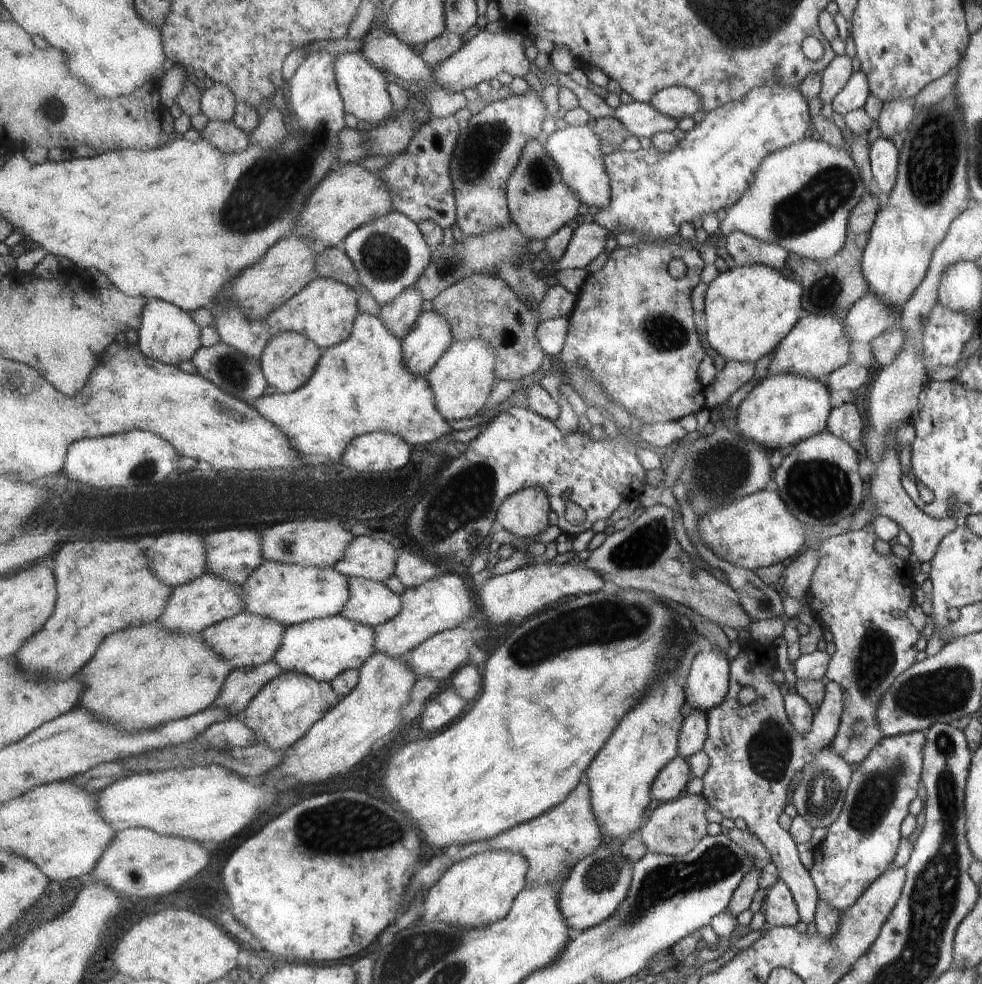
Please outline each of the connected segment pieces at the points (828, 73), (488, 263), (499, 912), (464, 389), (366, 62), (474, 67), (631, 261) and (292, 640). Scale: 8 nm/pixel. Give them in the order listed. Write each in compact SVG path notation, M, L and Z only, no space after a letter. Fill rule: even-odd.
M847 55L834 56L833 60L823 69L820 80L820 90L817 94L822 105L830 104L830 100L843 88L851 76L853 66Z
M513 221L507 228L489 230L487 234L481 234L481 236L460 238L457 235L452 258L432 260L426 272L412 287L423 296L423 300L433 301L443 290L447 290L447 287L453 286L455 282L463 278L475 274L493 275L505 280L522 301L537 309L536 305L546 296L550 287L544 280L544 272L533 272L533 266L523 262L523 255L526 254L525 250L528 249L529 241Z
M493 850L487 854L465 858L465 860L457 862L455 866L451 866L441 876L439 882L431 887L424 896L423 914L425 914L425 920L435 922L435 919L438 919L447 922L447 924L465 926L465 928L479 928L479 926L490 925L491 922L499 922L499 920L509 916L515 899L526 889L529 869L530 862L527 858L523 858L523 854L515 854L514 852L495 852Z
M482 338L454 342L443 354L435 368L428 374L428 378L434 387L439 410L447 421L473 418L481 414L498 380L495 360L497 360L495 352Z
M360 50L338 54L335 58L335 74L338 79L339 92L342 94L347 112L353 117L353 122L365 124L385 123L393 114L393 104L387 92L387 80L383 73L371 62L370 58Z
M485 29L475 35L463 48L440 64L433 74L440 87L447 92L461 93L467 88L477 87L479 83L497 78L501 72L508 72L513 77L525 78L531 70L531 61L523 44L524 35L515 29L511 34L503 32L491 34Z
M680 235L673 238L667 238L667 240L656 239L653 242L647 242L641 240L639 243L631 247L617 247L611 254L607 256L605 264L602 269L590 273L583 285L583 292L579 300L577 300L577 306L569 316L569 330L565 342L565 346L561 351L561 354L557 354L554 358L551 358L551 371L558 372L564 375L568 381L571 378L571 372L573 370L586 370L589 380L599 386L605 396L607 396L607 402L613 402L619 410L623 410L625 418L635 420L643 426L643 423L647 424L667 424L667 422L679 422L679 419L687 414L697 414L703 410L703 384L699 382L699 366L703 362L703 343L701 337L697 334L697 323L695 320L694 306L692 305L692 294L696 286L701 284L701 274L703 274L703 256L699 252L699 245L696 245L694 241L684 240ZM671 260L682 260L686 266L686 275L681 278L673 278L671 272L669 272L669 264Z
M342 614L317 619L313 622L287 627L281 648L275 653L272 663L279 664L283 672L291 674L307 674L315 678L317 682L332 682L347 670L360 670L365 662L369 661L375 653L375 629L372 626L365 626L360 622L345 618Z

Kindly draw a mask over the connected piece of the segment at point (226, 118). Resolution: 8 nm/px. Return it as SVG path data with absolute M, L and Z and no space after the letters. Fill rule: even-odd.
M214 83L202 94L201 102L202 113L210 121L231 122L234 120L238 102L227 85Z

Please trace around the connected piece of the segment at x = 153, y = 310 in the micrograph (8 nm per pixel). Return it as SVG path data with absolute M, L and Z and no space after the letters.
M148 299L143 310L143 322L138 332L138 343L143 354L151 359L166 363L167 365L181 364L193 360L195 354L201 349L199 340L201 328L191 320L191 316L177 305L157 299Z

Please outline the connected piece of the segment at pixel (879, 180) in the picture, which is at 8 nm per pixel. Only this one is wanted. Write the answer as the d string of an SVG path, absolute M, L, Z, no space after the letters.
M874 135L868 154L870 173L880 192L889 196L896 179L899 151L892 140Z

